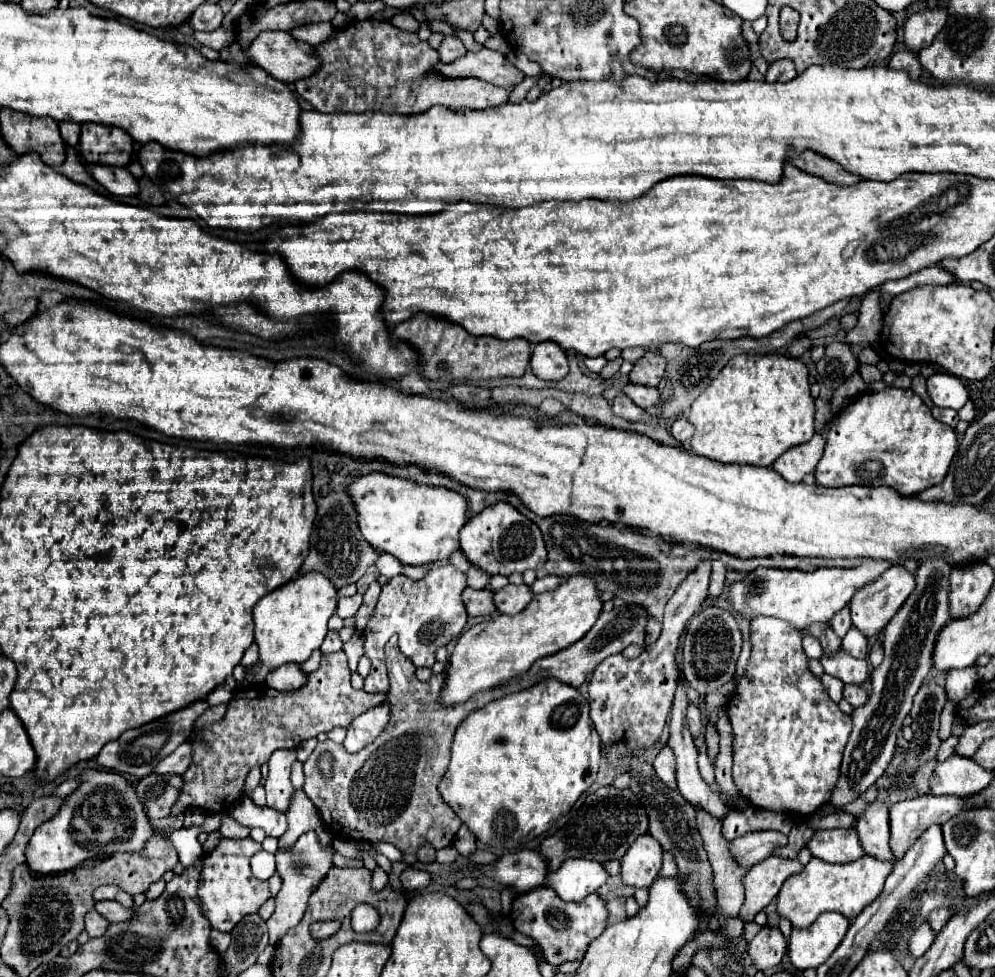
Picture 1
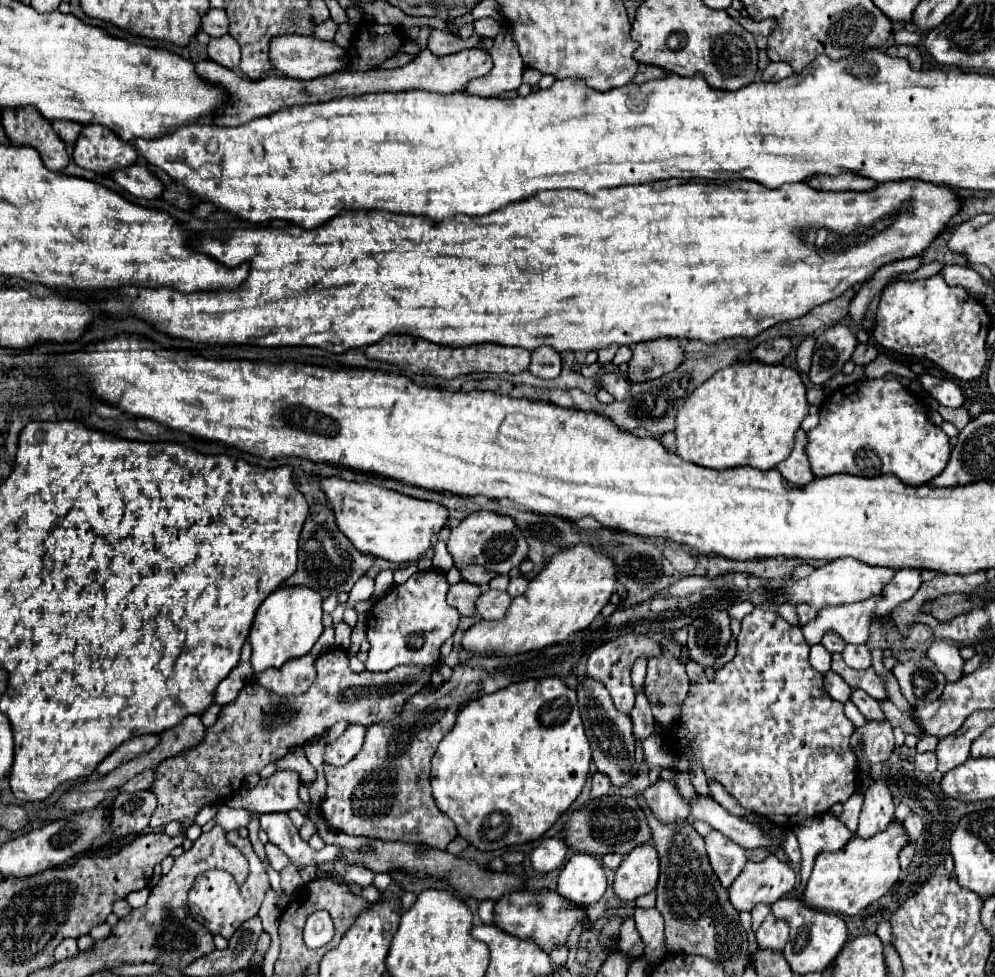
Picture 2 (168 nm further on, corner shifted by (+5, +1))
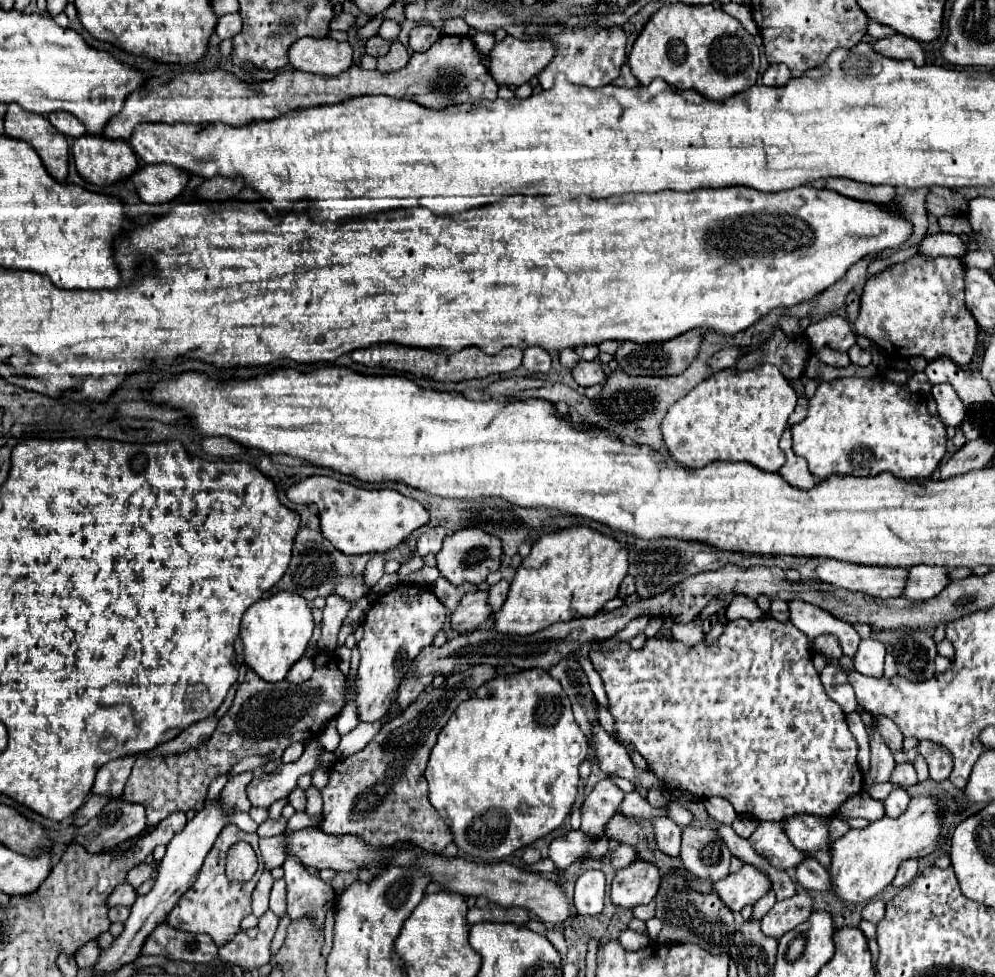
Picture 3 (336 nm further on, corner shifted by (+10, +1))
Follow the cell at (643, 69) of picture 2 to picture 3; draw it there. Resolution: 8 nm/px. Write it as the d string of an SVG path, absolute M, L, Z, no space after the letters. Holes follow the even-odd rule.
M625 63L623 69L621 69L621 75L613 81L613 85L619 85L619 87L635 87L635 85L639 85L639 81L633 77L629 65Z

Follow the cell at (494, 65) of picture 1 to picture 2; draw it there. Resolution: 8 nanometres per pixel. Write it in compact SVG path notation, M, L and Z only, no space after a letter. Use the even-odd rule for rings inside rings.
M474 47L474 49L464 49L454 55L438 57L430 53L430 49L422 49L414 61L410 61L404 67L398 69L374 69L374 71L364 71L364 73L332 73L324 75L318 79L310 81L300 81L300 79L290 79L290 77L266 77L260 81L250 81L250 79L238 79L238 75L222 65L218 65L212 59L196 63L198 73L202 73L208 81L218 81L230 89L230 107L224 113L218 113L216 117L204 117L200 119L200 125L217 125L226 127L236 127L254 121L258 117L272 115L280 109L294 107L294 105L310 105L310 103L326 103L338 97L360 97L366 93L384 93L384 91L412 91L412 89L426 89L434 93L456 93L466 87L466 83L474 77L482 77L490 73L494 67L492 57L486 49Z

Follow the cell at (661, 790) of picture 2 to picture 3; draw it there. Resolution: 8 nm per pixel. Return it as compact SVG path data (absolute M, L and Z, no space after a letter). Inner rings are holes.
M667 817L653 819L655 835L657 835L657 847L661 853L669 857L679 857L679 845L681 845L681 827L675 825Z

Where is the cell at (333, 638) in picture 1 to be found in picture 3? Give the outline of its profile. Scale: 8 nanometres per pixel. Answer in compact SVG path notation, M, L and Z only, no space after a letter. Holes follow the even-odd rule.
M379 553L373 555L371 561L367 563L365 573L363 573L363 577L365 577L365 581L367 581L369 587L373 587L381 579L381 575L385 573L383 569L385 569L385 555L379 555Z

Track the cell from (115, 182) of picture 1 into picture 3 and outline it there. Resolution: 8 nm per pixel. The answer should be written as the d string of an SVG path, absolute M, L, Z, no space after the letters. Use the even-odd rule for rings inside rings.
M145 165L133 173L131 181L145 203L169 203L181 195L189 183L189 173L173 165Z

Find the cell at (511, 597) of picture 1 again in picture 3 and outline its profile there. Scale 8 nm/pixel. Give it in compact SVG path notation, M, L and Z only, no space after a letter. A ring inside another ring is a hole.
M475 591L467 593L459 607L451 613L451 629L457 633L471 633L477 629L483 621L487 621L491 615L491 609L487 605L487 591Z

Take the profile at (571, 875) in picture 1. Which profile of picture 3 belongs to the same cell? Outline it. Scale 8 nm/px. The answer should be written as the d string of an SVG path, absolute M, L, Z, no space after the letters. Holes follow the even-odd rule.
M585 871L575 881L575 907L577 913L587 915L599 915L603 911L603 899L605 899L605 875L601 871Z

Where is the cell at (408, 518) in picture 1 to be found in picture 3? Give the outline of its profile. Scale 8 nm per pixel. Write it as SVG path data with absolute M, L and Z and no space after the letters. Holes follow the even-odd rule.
M321 475L291 485L291 489L287 489L287 499L295 503L313 503L321 519L321 535L345 555L385 553L387 549L399 547L415 529L429 521L429 513L421 503L393 489L359 489Z

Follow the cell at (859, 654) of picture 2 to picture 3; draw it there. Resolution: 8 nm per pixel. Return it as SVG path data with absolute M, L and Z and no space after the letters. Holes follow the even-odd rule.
M861 639L859 651L855 655L855 671L869 677L883 677L883 657L885 645L875 639Z

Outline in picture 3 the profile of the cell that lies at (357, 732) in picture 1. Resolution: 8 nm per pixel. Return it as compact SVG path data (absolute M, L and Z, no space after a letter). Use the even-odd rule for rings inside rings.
M313 739L305 745L305 753L295 763L283 763L273 773L261 775L261 779L253 779L249 785L249 801L253 807L271 807L273 801L287 797L295 787L297 779L305 773L319 769L317 755L321 753L321 743Z

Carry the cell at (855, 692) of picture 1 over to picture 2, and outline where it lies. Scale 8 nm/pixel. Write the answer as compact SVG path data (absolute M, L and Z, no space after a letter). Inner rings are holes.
M854 689L850 695L850 701L858 707L858 711L866 719L884 719L884 713L878 707L878 701L874 701L868 693L862 693L862 689Z

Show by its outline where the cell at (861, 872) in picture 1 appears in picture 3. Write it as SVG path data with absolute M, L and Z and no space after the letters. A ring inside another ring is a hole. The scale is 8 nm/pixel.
M919 795L909 801L909 807L897 817L881 817L869 823L865 829L851 829L841 839L831 845L831 879L833 891L841 901L847 903L865 903L879 895L887 885L891 885L899 865L905 859L927 857L935 851L941 829L943 829L943 813L947 805L931 795Z

